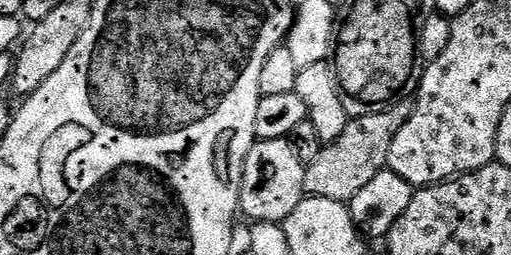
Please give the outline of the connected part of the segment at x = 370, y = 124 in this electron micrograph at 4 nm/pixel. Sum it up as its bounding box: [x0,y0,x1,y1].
[305,101,413,204]

